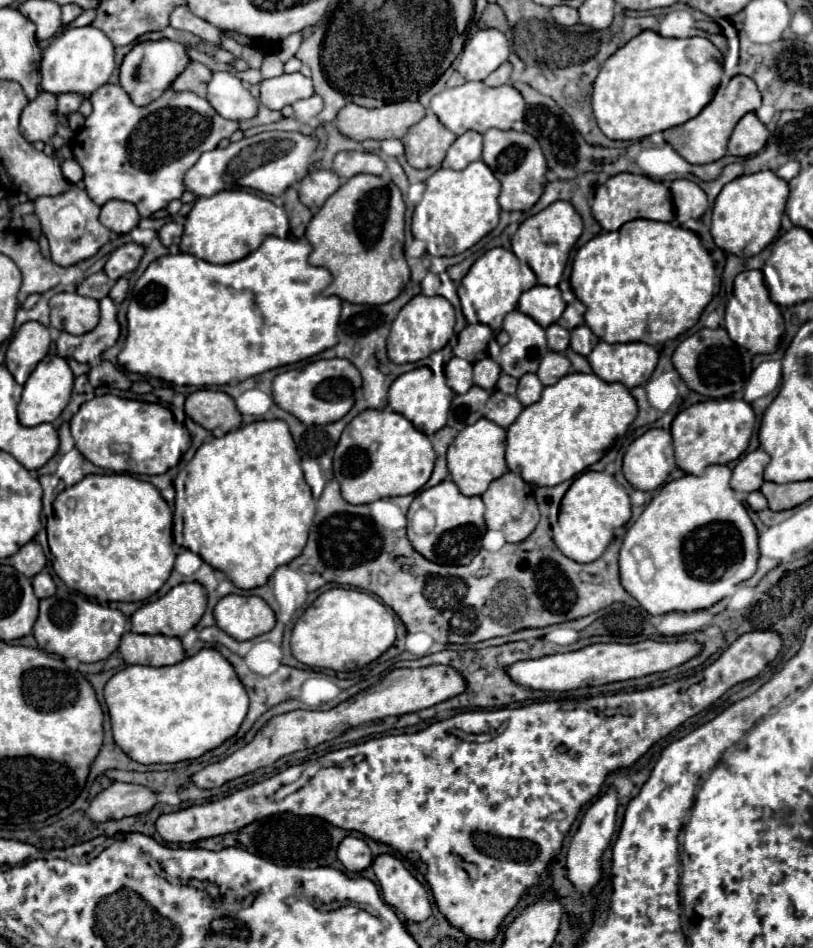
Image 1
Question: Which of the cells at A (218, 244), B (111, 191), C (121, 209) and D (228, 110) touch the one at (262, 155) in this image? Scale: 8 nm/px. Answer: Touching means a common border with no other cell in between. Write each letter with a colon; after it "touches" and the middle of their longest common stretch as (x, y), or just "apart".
A: touches (210, 194)
B: touches (194, 164)
C: apart
D: apart

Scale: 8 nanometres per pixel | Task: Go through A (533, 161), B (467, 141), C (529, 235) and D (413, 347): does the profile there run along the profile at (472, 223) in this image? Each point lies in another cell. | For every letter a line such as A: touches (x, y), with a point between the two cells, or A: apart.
A: touches (498, 179)
B: touches (460, 168)
C: apart
D: apart

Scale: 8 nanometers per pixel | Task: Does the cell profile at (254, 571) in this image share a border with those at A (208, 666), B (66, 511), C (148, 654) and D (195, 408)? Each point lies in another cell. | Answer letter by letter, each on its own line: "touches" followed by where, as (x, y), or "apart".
A: apart
B: touches (185, 503)
C: apart
D: touches (234, 428)

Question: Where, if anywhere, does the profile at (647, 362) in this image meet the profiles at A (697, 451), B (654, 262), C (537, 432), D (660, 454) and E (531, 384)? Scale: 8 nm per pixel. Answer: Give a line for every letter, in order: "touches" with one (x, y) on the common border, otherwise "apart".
A: apart
B: touches (629, 342)
C: touches (611, 382)
D: apart
E: apart

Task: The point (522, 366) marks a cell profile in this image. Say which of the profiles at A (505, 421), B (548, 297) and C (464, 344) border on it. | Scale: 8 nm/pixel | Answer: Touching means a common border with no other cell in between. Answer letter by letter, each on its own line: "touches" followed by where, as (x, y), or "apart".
A: apart
B: touches (531, 318)
C: touches (489, 343)

